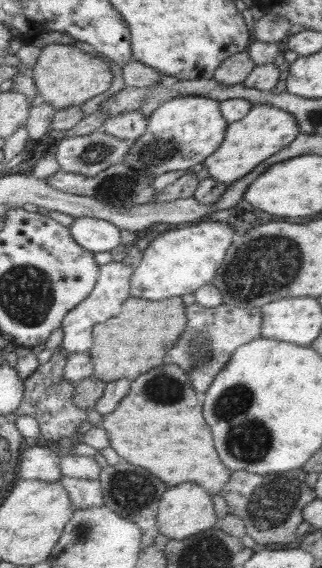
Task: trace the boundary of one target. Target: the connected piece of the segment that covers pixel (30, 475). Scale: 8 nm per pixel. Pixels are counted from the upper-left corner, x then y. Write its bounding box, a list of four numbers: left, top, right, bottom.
[19,443,64,482]

